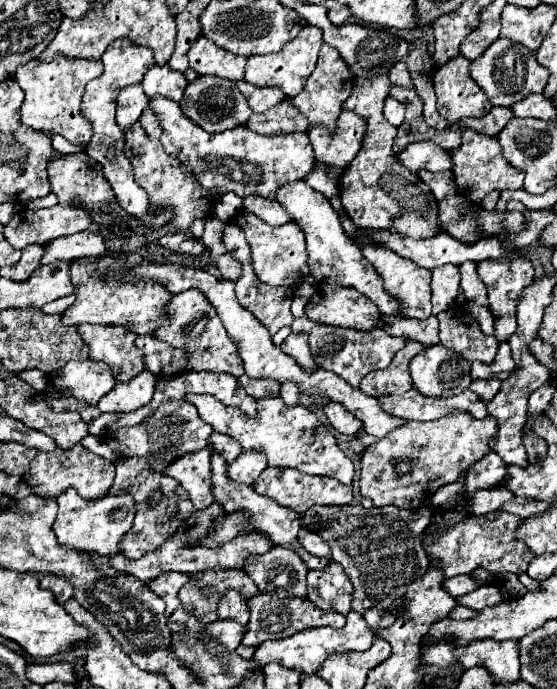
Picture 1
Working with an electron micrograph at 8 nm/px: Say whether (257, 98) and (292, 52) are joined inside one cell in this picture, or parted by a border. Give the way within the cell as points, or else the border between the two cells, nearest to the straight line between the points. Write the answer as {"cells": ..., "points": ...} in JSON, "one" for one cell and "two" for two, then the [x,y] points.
{"cells":"two","points":[[244,79],[247,80],[250,84],[253,84],[254,86],[280,88],[280,90],[284,92],[284,94],[286,94],[287,99]]}

